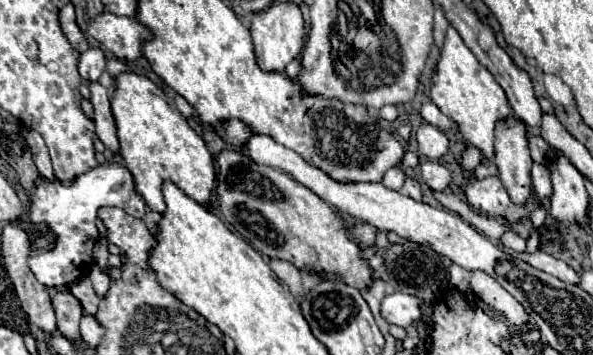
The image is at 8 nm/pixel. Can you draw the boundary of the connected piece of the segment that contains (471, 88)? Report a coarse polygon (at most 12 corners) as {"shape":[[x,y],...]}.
{"shape":[[447,28],[429,100],[493,158],[511,108],[493,74]]}

